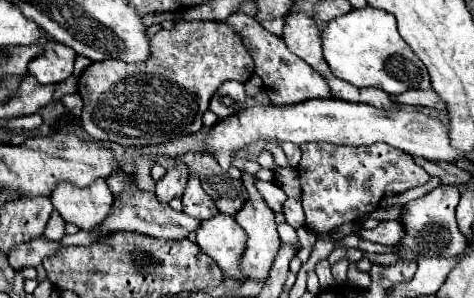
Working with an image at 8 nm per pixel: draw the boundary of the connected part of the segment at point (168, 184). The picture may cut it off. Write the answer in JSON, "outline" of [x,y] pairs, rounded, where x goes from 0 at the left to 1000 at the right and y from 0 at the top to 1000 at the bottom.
{"outline":[[[373,547],[365,567],[352,574],[352,587],[340,607],[331,607],[331,634],[327,634],[331,668],[340,668],[340,681],[357,681],[365,661],[382,661],[395,594],[399,574],[390,547]]]}

